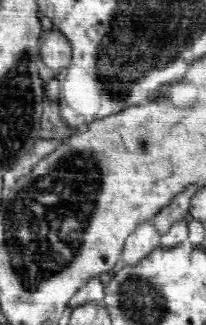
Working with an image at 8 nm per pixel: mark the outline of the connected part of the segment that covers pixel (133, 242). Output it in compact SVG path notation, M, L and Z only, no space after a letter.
M153 220L138 224L135 232L124 242L121 254L124 262L134 264L143 260L150 252L153 252L154 248L159 246L161 237Z

